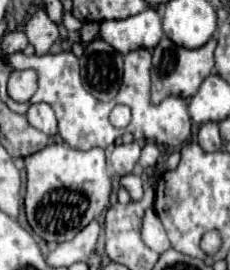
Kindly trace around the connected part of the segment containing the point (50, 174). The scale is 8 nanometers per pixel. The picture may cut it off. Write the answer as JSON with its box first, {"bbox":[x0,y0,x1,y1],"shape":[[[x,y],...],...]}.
{"bbox":[25,143,111,243],"shape":[[[51,143],[45,149],[25,157],[25,167],[25,215],[31,229],[47,243],[63,243],[73,239],[107,207],[111,193],[111,171],[107,169],[105,151],[99,147],[77,151],[71,149],[67,143]]]}

